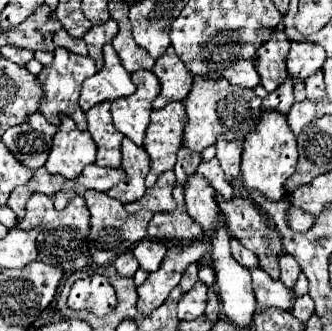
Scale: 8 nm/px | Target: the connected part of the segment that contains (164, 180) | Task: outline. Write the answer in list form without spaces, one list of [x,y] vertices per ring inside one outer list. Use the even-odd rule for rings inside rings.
[[[165,171],[163,175],[159,175],[157,183],[151,189],[147,189],[147,193],[141,199],[137,199],[133,203],[127,203],[125,209],[129,213],[141,211],[141,209],[149,209],[153,213],[159,213],[159,211],[167,211],[169,213],[171,209],[175,209],[175,199],[171,195],[175,185],[177,185],[175,183],[175,173],[173,171]]]

